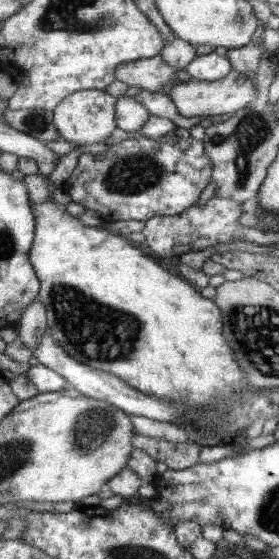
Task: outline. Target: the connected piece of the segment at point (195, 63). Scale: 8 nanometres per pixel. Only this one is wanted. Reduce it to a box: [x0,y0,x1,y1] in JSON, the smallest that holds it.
[185,53,233,82]

